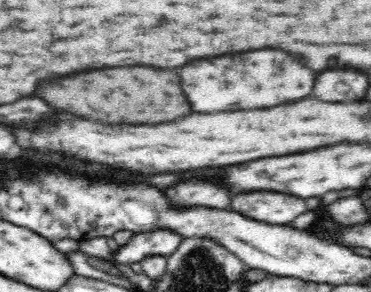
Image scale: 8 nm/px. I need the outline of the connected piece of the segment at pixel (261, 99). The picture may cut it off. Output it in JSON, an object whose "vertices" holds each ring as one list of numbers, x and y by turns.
{"vertices":[[254,50,190,62,180,68,180,82,196,112,272,108,296,102,312,92,316,74,282,50]]}

